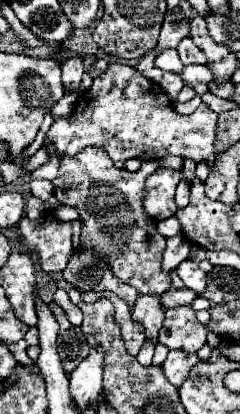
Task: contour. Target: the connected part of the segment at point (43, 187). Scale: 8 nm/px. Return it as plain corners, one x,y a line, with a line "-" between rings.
31,180
31,182
29,182
29,186
31,186
33,196
41,198
43,202
53,194
53,184
51,184
49,180

